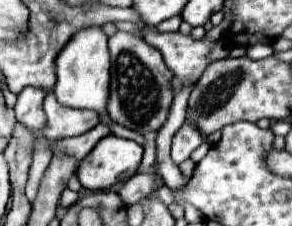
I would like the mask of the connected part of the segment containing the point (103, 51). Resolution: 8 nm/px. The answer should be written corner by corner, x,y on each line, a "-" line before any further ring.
87,27
79,31
59,53
57,61
57,85
55,85
55,97
61,105
73,107
73,109
93,109
101,115
105,125
109,125
111,133
119,137
132,139
144,146
143,136
137,131
131,131
115,121
109,119
107,113
107,99
109,99
109,49
107,49
107,35
101,31
101,27

